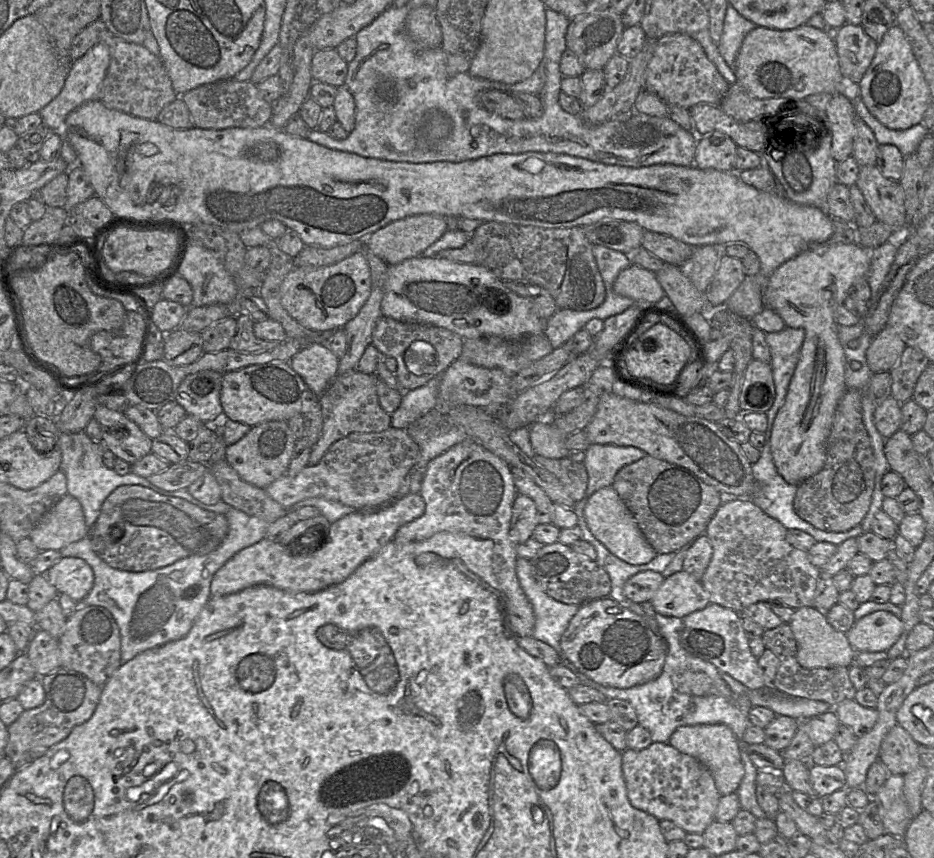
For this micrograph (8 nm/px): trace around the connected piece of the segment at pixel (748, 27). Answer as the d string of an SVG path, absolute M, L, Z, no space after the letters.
M728 5L718 49L731 69L744 38L757 26L743 17L732 5Z

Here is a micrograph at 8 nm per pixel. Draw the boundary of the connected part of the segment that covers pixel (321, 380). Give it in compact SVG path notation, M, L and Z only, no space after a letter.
M310 343L296 353L289 361L292 369L302 378L307 387L320 397L338 374L339 358L327 347L326 343Z

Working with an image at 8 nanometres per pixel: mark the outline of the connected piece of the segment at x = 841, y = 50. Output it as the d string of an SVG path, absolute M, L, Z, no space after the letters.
M846 23L834 31L839 65L847 86L858 87L875 56L876 43L861 25Z

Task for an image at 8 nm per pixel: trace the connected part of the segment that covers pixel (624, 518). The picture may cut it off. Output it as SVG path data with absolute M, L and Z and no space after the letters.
M612 486L601 488L590 496L584 509L584 517L594 537L622 561L631 565L642 565L657 556L654 548L642 534L634 516Z

